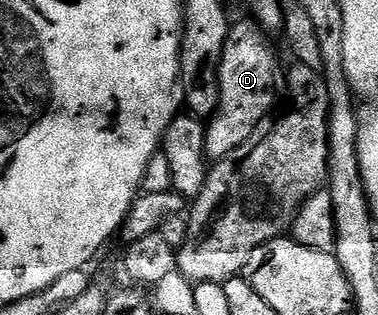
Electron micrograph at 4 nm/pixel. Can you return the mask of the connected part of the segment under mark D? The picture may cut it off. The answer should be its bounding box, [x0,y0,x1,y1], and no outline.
[205,21,278,160]

